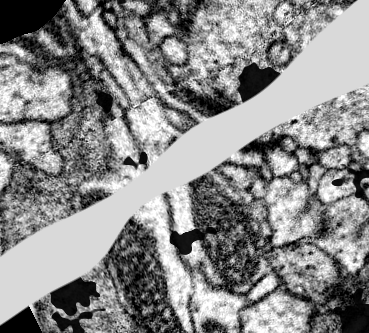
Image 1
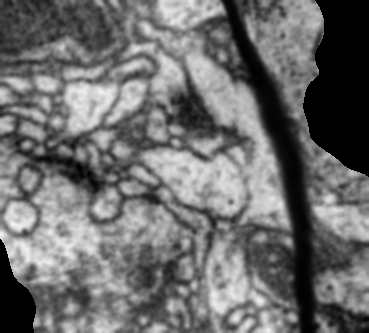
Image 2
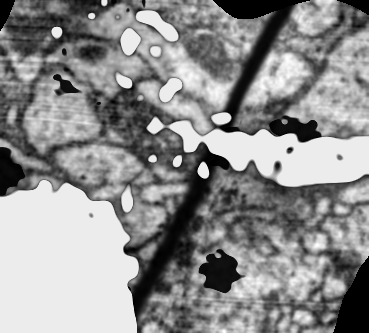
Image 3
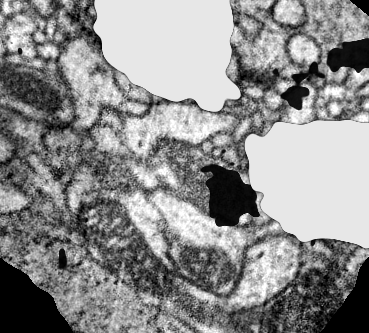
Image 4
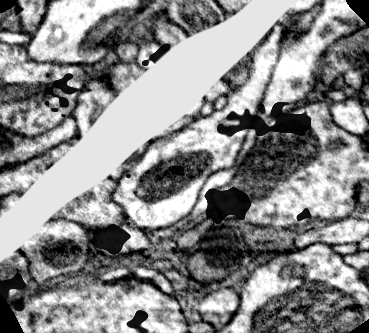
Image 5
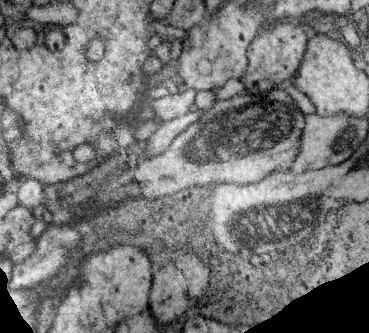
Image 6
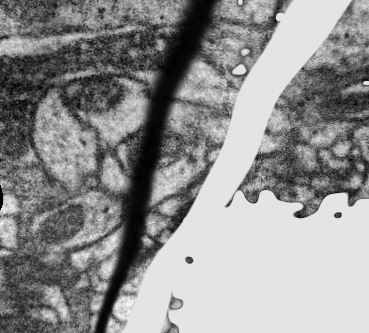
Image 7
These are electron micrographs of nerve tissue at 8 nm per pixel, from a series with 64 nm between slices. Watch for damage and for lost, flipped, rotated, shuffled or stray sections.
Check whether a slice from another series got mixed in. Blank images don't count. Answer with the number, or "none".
5

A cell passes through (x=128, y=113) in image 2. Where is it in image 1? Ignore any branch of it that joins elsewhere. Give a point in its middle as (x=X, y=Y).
(x=316, y=170)

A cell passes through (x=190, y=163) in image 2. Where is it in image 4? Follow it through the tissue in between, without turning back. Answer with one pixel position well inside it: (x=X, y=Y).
(x=191, y=123)

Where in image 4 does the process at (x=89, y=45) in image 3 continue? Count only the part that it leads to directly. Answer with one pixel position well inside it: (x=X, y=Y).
(x=208, y=249)

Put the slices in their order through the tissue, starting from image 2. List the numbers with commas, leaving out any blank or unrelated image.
2, 4, 7, 1, 6, 3

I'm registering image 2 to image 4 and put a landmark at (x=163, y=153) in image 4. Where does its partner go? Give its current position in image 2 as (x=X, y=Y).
(x=215, y=160)

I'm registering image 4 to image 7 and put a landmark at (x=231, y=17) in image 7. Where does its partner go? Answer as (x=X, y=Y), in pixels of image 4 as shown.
(x=28, y=190)

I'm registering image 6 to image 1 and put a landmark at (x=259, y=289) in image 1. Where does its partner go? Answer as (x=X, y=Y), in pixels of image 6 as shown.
(x=298, y=95)

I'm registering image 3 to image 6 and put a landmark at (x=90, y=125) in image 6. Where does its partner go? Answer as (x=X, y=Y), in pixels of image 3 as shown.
(x=219, y=240)

